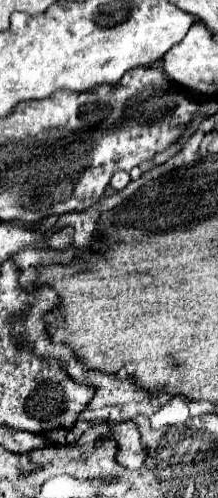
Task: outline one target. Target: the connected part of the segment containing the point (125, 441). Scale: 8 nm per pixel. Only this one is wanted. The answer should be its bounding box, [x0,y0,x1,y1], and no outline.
[101,419,147,469]

